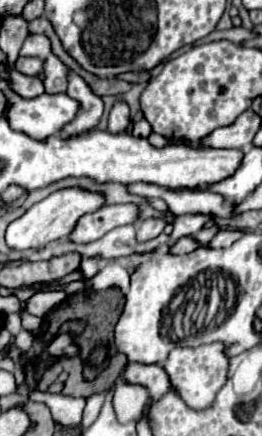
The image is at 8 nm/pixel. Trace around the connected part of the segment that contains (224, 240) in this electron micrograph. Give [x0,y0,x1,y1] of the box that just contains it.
[208,228,244,248]

